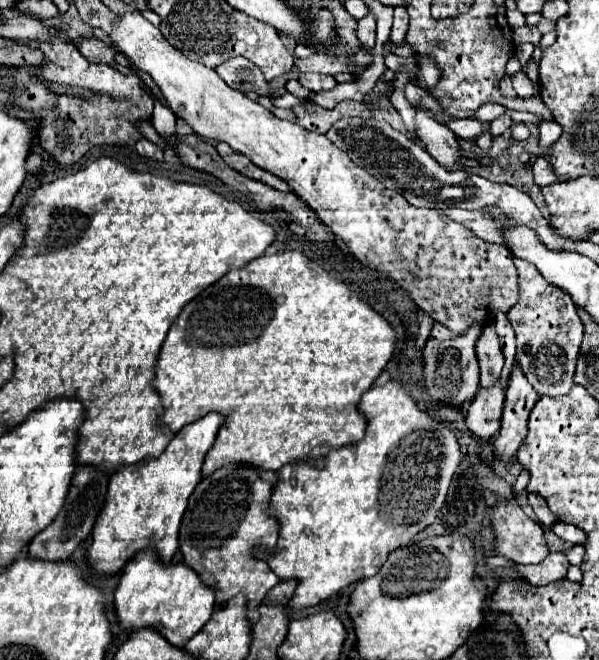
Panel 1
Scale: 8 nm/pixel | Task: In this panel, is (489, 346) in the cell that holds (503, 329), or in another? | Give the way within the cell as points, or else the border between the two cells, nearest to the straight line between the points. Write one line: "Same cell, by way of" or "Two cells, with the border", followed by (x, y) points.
Two cells, with the border (494, 324), (494, 329), (496, 329), (497, 331), (500, 340), (500, 345), (502, 348), (502, 353), (505, 359), (502, 372), (500, 373), (500, 379)

